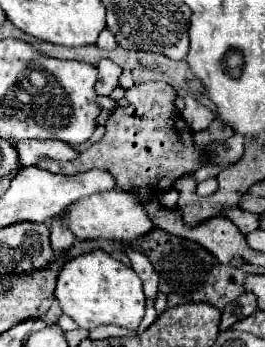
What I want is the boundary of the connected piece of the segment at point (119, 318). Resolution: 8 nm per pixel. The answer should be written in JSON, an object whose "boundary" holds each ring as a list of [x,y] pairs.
{"boundary":[[[101,249],[73,257],[63,265],[57,277],[55,297],[61,303],[63,313],[83,329],[95,329],[101,323],[135,329],[145,313],[145,295],[137,273]]]}

